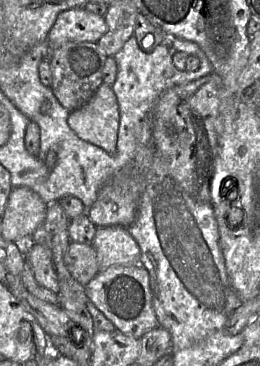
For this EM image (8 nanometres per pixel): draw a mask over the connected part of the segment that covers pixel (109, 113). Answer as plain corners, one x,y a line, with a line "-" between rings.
102,83
85,105
70,112
67,121
80,139
115,155
119,107
112,86

